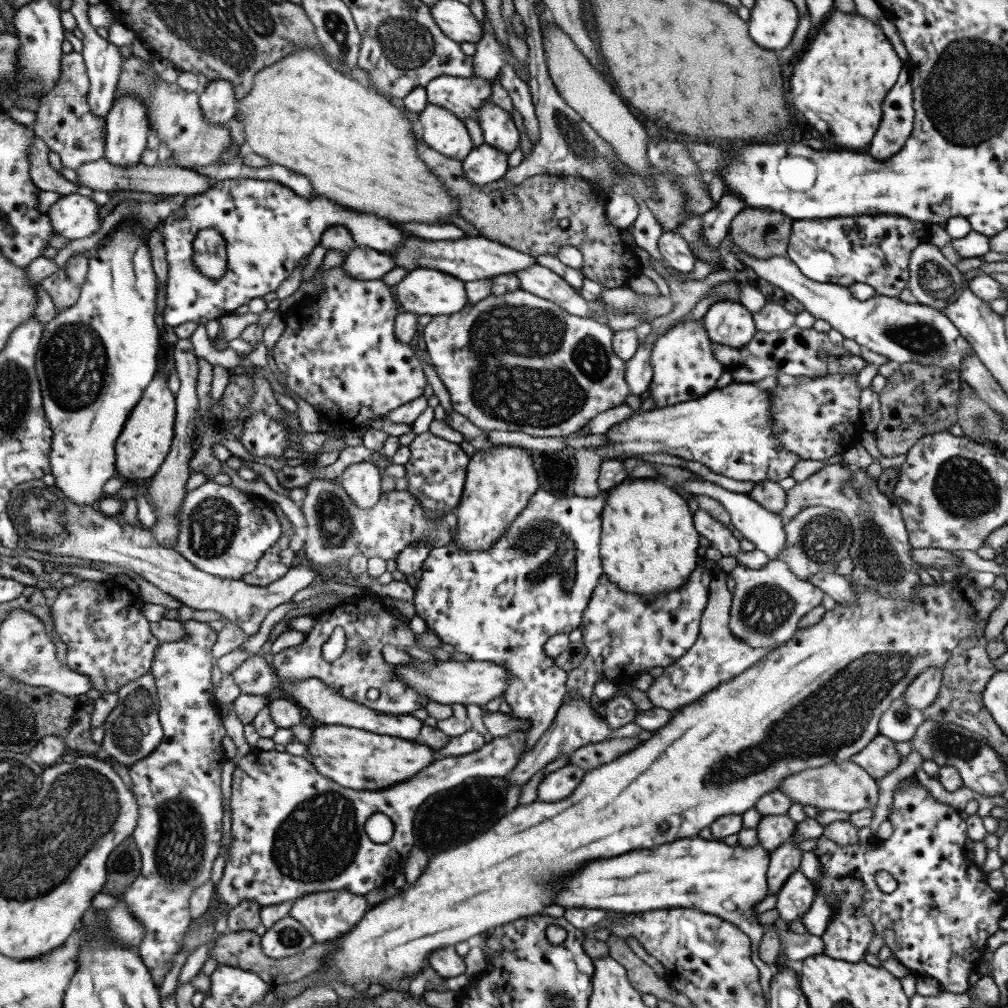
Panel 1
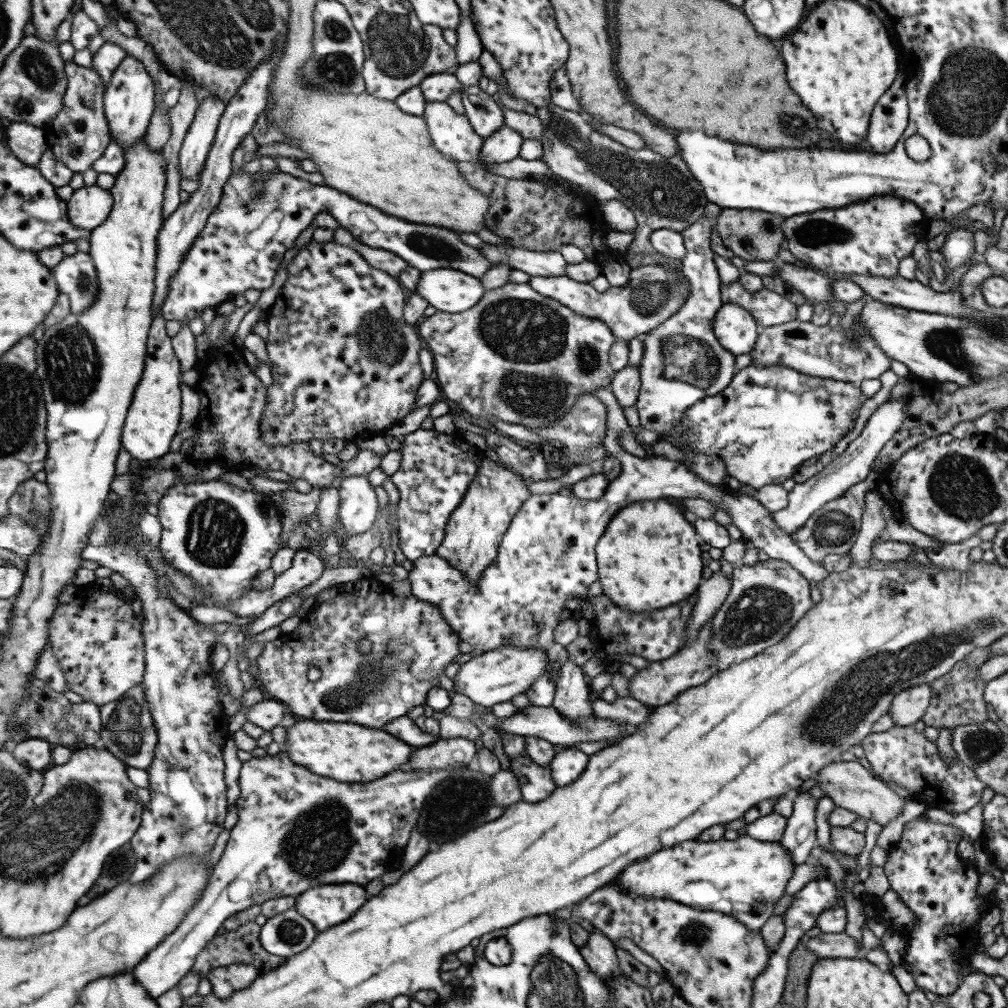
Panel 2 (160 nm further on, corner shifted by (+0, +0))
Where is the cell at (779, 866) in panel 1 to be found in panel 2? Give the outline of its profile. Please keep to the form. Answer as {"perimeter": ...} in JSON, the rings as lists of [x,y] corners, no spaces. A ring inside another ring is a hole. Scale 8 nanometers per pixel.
{"perimeter":[[[799,792],[792,798],[792,812],[786,818],[779,846],[790,856],[792,867],[810,859],[809,850],[817,846],[815,834],[815,804],[809,792]]]}

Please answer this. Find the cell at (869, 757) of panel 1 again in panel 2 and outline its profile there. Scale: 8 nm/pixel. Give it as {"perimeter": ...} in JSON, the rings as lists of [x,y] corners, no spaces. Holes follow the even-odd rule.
{"perimeter":[[[895,725],[885,732],[869,733],[860,744],[865,755],[863,758],[881,781],[898,784],[907,791],[910,799],[925,804],[929,809],[963,813],[980,801],[984,785],[975,778],[975,774],[958,759],[945,764],[936,742],[927,740],[913,725]]]}

